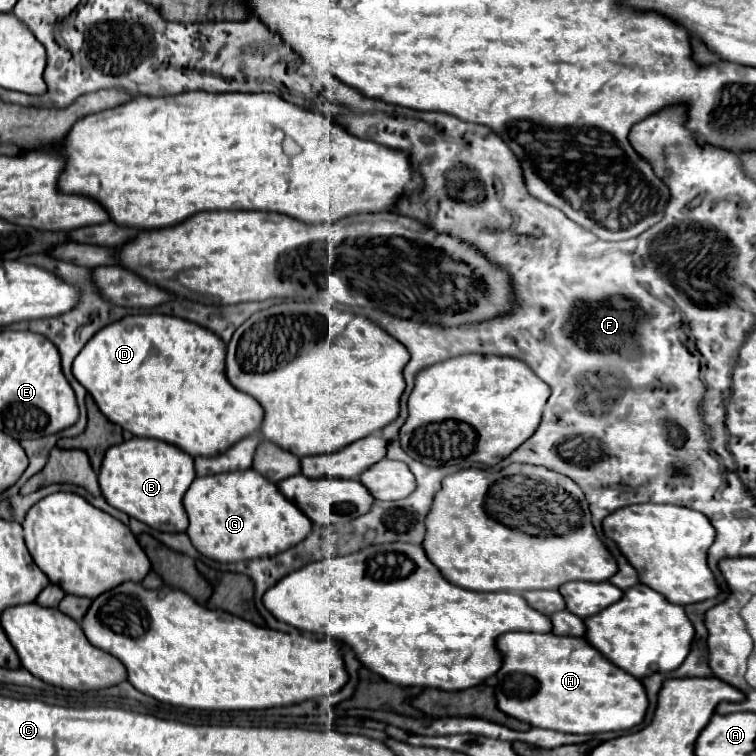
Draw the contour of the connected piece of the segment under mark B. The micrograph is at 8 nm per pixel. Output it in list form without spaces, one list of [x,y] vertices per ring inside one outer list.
[[[133,437],[121,445],[109,447],[99,471],[101,491],[111,507],[117,507],[129,517],[135,517],[145,525],[167,533],[181,533],[187,529],[183,495],[193,479],[195,467],[191,455],[175,445],[141,437]]]

